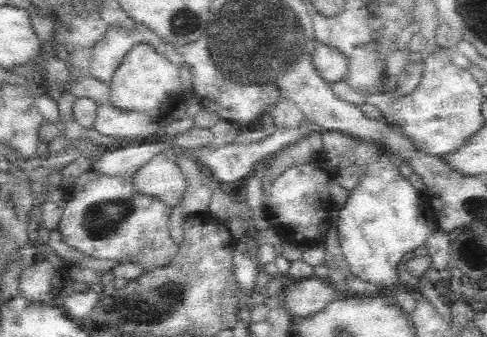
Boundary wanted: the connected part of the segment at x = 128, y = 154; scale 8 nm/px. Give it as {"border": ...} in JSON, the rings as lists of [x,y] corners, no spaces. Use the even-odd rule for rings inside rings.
{"border":[[[156,143],[126,147],[126,149],[102,151],[102,156],[90,167],[96,173],[104,175],[126,175],[130,171],[138,171],[140,166],[154,159],[164,147]]]}

